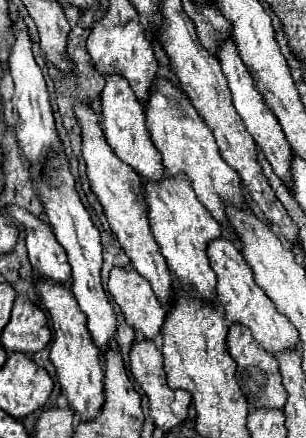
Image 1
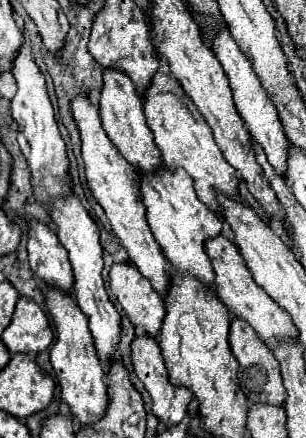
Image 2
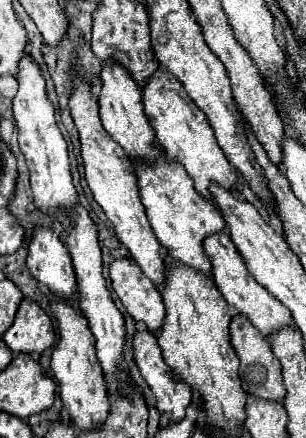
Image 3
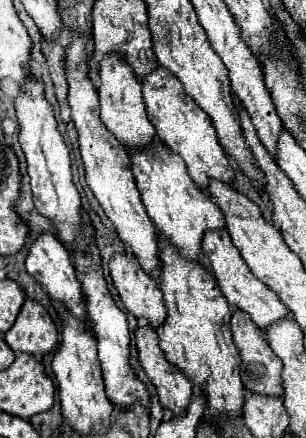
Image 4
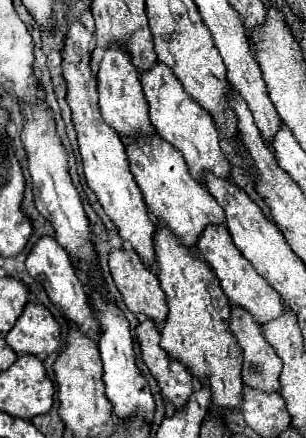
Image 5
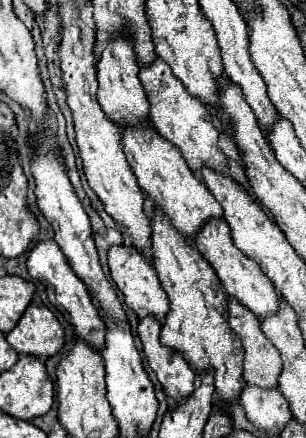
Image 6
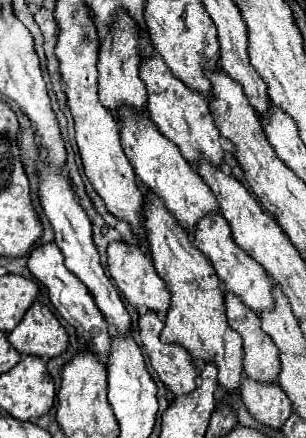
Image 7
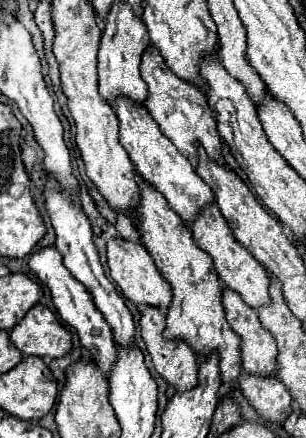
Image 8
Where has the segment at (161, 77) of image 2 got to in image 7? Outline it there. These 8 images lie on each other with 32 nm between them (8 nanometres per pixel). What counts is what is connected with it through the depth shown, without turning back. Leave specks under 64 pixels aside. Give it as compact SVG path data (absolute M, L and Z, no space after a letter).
M156 52L148 60L142 60L140 78L144 80L144 84L148 88L148 106L146 106L148 114L150 114L152 122L160 128L160 132L180 148L182 156L190 164L198 164L198 160L204 156L212 164L220 166L224 152L220 148L220 142L218 142L220 134L218 134L218 128L210 114L206 98L200 92L184 86L184 82L178 80L170 72L166 62Z

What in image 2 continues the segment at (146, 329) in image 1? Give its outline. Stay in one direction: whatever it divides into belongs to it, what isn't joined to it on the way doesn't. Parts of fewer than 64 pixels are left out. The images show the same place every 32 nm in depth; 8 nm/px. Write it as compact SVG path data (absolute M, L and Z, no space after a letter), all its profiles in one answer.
M116 262L110 268L110 290L134 326L142 326L150 336L160 332L166 316L164 300L132 262Z

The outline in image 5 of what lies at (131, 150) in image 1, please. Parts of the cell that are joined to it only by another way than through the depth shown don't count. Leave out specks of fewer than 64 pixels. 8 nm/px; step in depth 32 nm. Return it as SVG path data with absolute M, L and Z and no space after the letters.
M112 44L112 48L104 50L100 68L98 68L98 98L100 98L100 110L102 118L122 136L134 136L134 134L150 134L152 124L148 120L148 104L142 92L142 84L138 78L136 68L132 68L132 60L128 60L128 52L124 52L118 44Z

